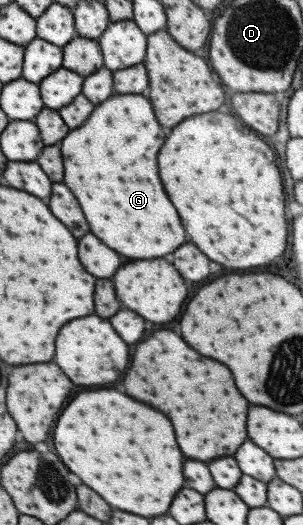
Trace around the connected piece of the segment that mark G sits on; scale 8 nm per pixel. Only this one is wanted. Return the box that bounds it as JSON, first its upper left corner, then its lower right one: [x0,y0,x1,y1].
[59,94,185,258]

